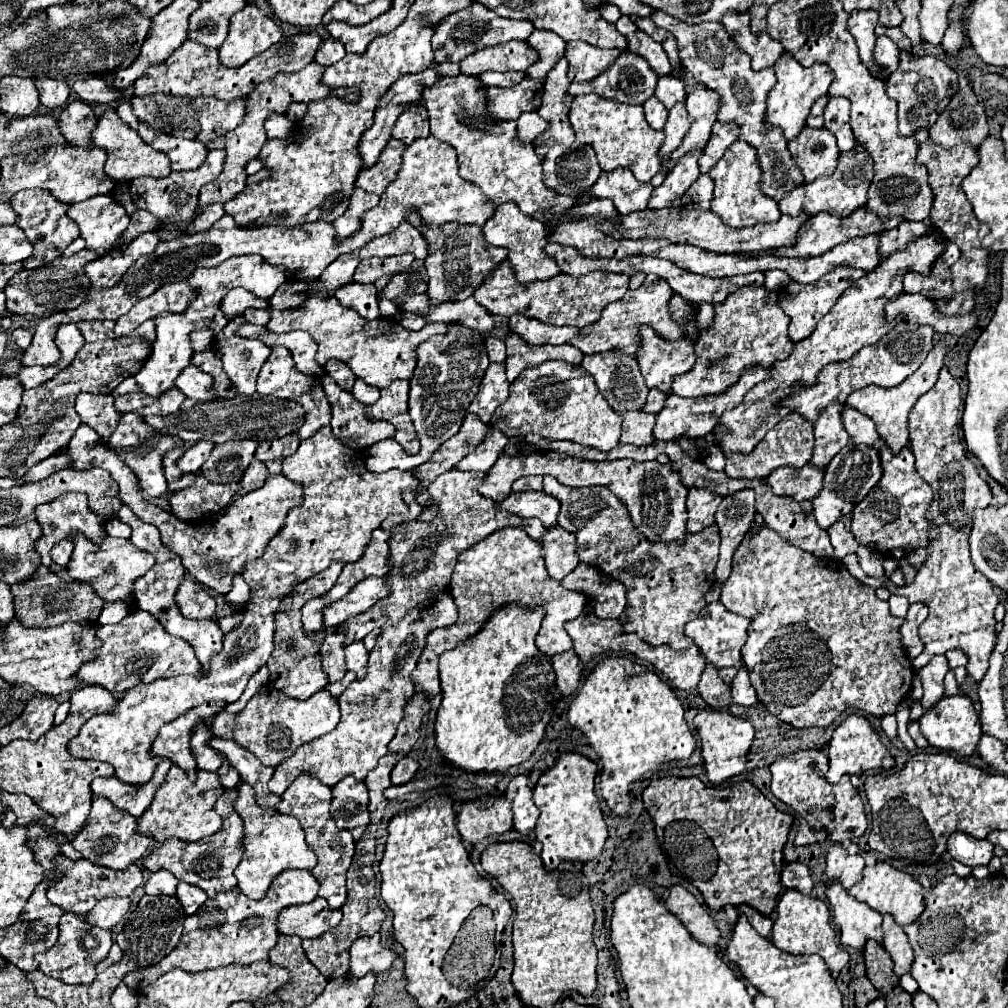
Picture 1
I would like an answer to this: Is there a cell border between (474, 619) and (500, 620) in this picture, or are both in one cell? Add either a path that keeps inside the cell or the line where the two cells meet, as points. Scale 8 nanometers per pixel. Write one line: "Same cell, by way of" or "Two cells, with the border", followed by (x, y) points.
Two cells, with the border (450, 651), (455, 650), (463, 641), (473, 638), (485, 626), (491, 613), (494, 613), (498, 608), (513, 603), (529, 610), (538, 607)

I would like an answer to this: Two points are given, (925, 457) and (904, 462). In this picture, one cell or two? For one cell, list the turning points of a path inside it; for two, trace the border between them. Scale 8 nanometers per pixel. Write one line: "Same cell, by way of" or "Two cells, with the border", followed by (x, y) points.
Two cells, with the border (910, 448), (915, 456), (918, 474), (924, 479), (926, 484), (930, 485), (931, 491), (933, 491), (932, 503), (930, 504), (929, 511), (926, 513)

